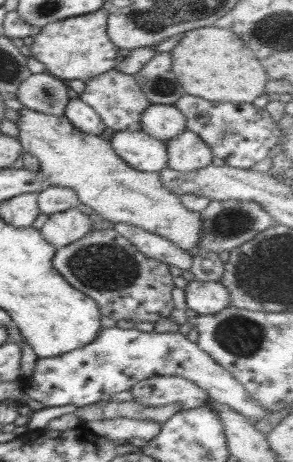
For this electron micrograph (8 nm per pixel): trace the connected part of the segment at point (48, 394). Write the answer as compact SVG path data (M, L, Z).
M117 326L110 328L102 328L98 338L94 338L94 342L82 346L76 350L70 350L66 354L58 354L50 356L50 358L40 358L38 356L34 371L31 378L20 379L23 383L23 391L29 397L36 400L42 407L66 406L66 404L74 404L74 406L85 407L96 402L106 401L112 394L130 390L134 384L142 382L148 378L157 376L178 376L194 382L196 386L202 388L208 393L211 401L217 401L226 406L230 406L232 410L242 414L242 417L248 419L252 417L256 422L264 416L275 419L276 417L264 410L258 402L250 396L250 393L240 384L223 366L220 366L206 351L202 350L196 343L190 341L180 332L174 334L166 334L166 332L143 332L136 328L122 329Z

